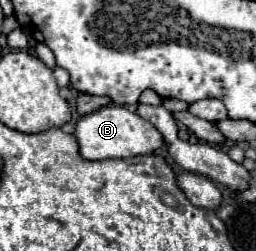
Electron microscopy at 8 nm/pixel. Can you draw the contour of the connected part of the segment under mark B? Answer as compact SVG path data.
M103 106L91 114L85 114L75 126L75 138L79 142L79 154L85 160L107 160L107 158L131 158L153 154L163 146L163 136L157 128L143 120L139 114L131 112L125 106Z

